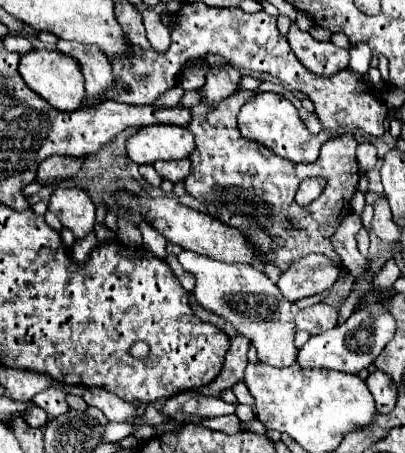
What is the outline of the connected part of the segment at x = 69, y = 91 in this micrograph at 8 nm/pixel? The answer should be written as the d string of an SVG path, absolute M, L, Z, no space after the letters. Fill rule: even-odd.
M33 50L21 56L19 72L27 82L27 86L39 96L43 96L53 108L61 112L73 112L83 106L85 78L81 76L81 68L77 60L73 60L71 56L65 56L63 52L57 52L57 50Z

